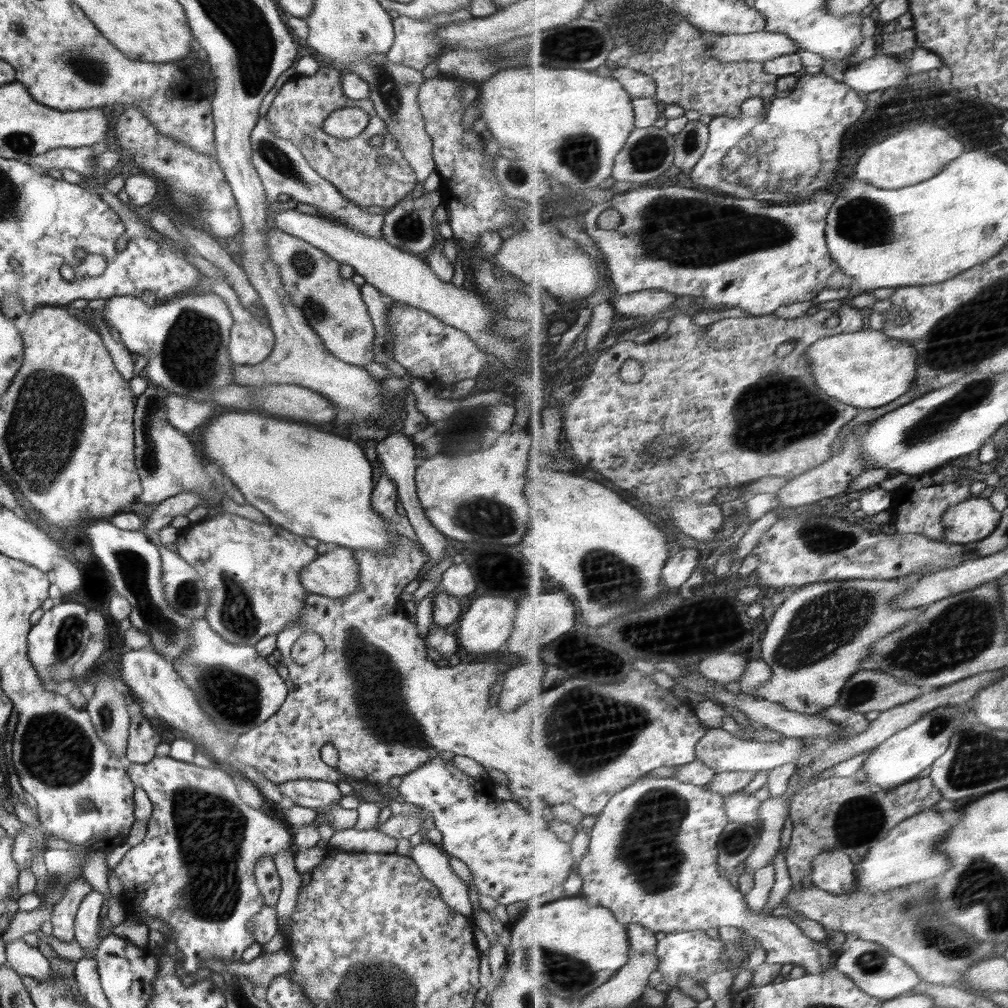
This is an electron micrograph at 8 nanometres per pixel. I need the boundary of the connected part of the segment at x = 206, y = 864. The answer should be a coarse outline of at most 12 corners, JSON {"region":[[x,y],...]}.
{"region":[[126,770],[153,804],[111,871],[179,972],[242,960],[260,858],[294,835],[233,778]]}

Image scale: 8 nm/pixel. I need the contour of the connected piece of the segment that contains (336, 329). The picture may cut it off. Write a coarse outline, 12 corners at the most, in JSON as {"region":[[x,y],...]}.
{"region":[[269,230],[283,287],[341,362],[372,363],[361,286],[301,238]]}

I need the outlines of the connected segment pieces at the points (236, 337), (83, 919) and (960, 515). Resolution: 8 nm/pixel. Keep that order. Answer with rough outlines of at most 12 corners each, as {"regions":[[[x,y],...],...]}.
{"regions":[[[228,282],[211,292],[233,318],[230,362],[253,366],[275,343],[269,322],[246,310]],[[90,891],[74,920],[75,939],[84,952],[102,940],[100,911],[105,899]],[[972,497],[943,515],[938,540],[976,543],[991,536],[1004,513]]]}

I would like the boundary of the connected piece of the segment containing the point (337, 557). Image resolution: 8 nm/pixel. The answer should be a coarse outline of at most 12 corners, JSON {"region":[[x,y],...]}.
{"region":[[350,547],[300,571],[308,593],[344,598],[359,589]]}

